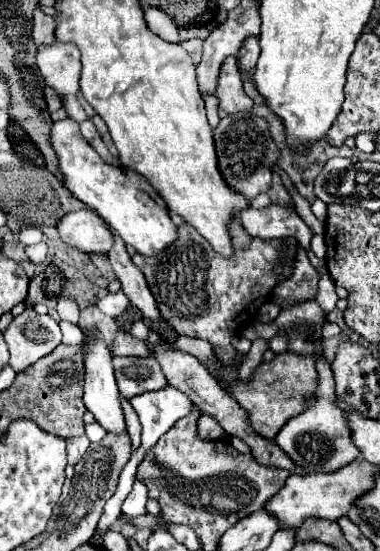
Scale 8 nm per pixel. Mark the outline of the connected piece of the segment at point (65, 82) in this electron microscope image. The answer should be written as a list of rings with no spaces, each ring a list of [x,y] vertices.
[[[58,41],[52,45],[42,45],[38,49],[38,69],[46,79],[46,85],[52,87],[62,97],[62,107],[68,117],[82,123],[86,113],[78,103],[80,91],[80,51],[74,45],[60,45]]]

